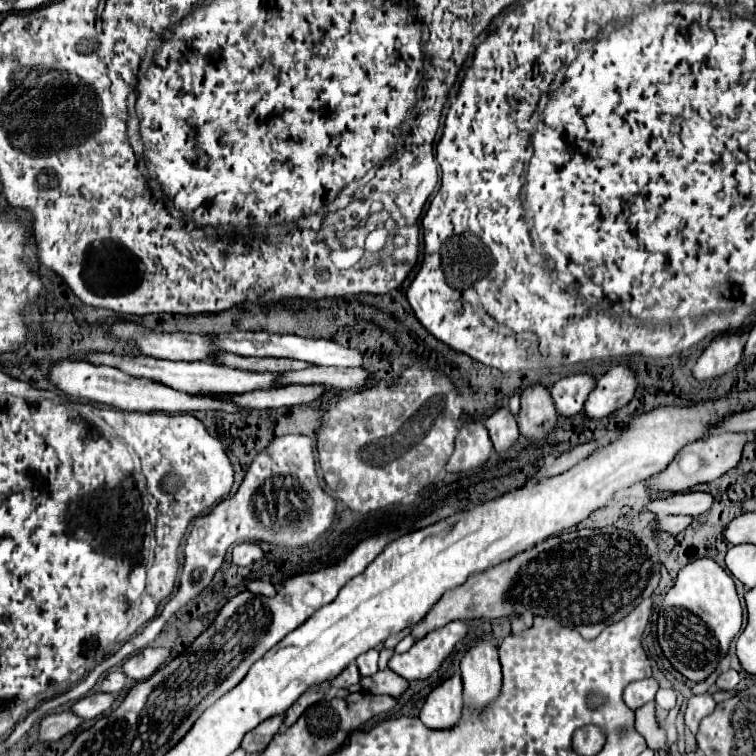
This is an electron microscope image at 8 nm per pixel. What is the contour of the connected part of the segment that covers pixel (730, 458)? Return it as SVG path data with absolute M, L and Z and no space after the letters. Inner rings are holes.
M721 432L721 434L711 434L705 440L693 442L685 446L685 450L681 450L675 456L675 460L661 474L657 474L653 482L649 482L647 486L655 490L667 490L667 492L685 492L697 484L717 480L719 476L723 476L725 472L729 472L731 468L739 464L743 446L751 442L753 438L755 438L755 432Z

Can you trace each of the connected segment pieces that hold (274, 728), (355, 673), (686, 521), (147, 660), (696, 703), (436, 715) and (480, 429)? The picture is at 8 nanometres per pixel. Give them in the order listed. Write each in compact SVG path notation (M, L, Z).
M277 714L277 716L271 716L269 722L261 722L261 726L257 726L257 730L251 730L243 738L241 746L247 752L261 752L271 742L271 738L281 730L283 720L285 720L285 714Z
M351 662L337 678L333 678L333 686L335 688L349 688L351 684L357 684L361 680L361 674L359 674L359 670L357 670L357 664L355 662Z
M663 516L663 518L657 520L657 526L661 530L671 532L671 534L679 534L691 524L691 520L693 520L691 516Z
M145 648L141 652L137 652L135 656L131 656L123 666L123 674L133 678L133 680L147 680L151 678L167 660L169 660L171 650L167 648Z
M709 692L693 696L687 704L687 712L685 712L685 724L689 726L689 730L695 734L699 728L699 722L709 716L715 710L715 700Z
M455 674L455 678L449 678L435 690L431 690L419 714L421 722L433 730L445 730L455 726L461 718L463 708L461 694L463 694L461 676Z
M465 422L455 440L455 452L447 462L447 472L467 472L487 462L493 450L489 432L481 422Z

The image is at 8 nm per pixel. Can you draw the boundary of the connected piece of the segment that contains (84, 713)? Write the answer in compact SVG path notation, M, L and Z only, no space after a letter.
M93 692L81 700L77 700L71 708L73 714L77 714L81 720L93 720L97 718L99 714L107 712L113 702L115 702L115 694L105 694L105 692Z

